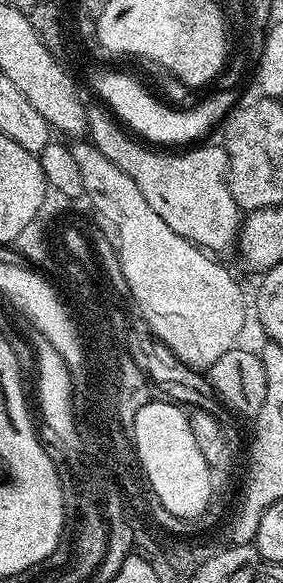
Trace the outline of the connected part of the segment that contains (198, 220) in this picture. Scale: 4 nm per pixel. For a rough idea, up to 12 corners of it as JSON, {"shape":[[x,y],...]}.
{"shape":[[105,105],[89,141],[148,208],[207,252],[237,243],[222,144],[165,154]]}

